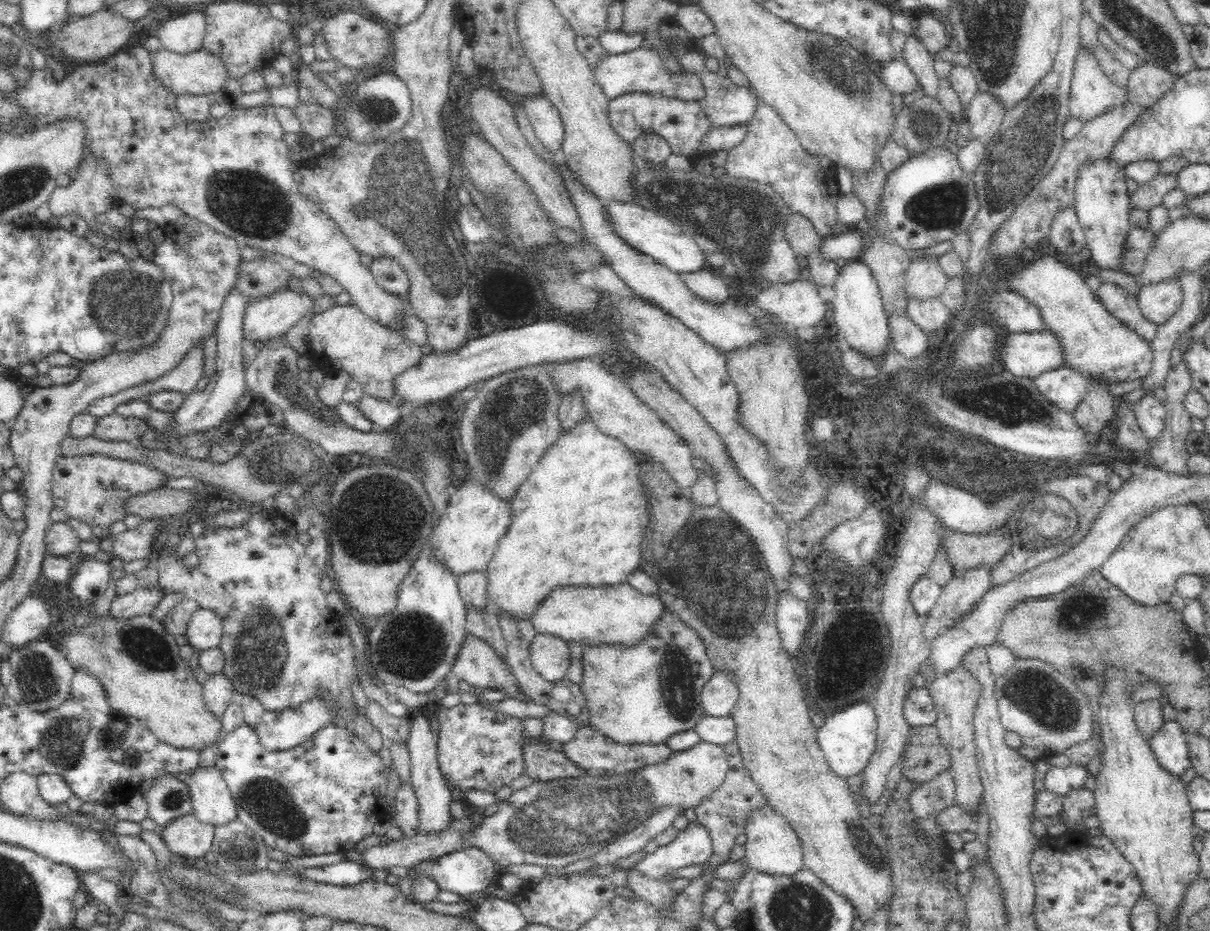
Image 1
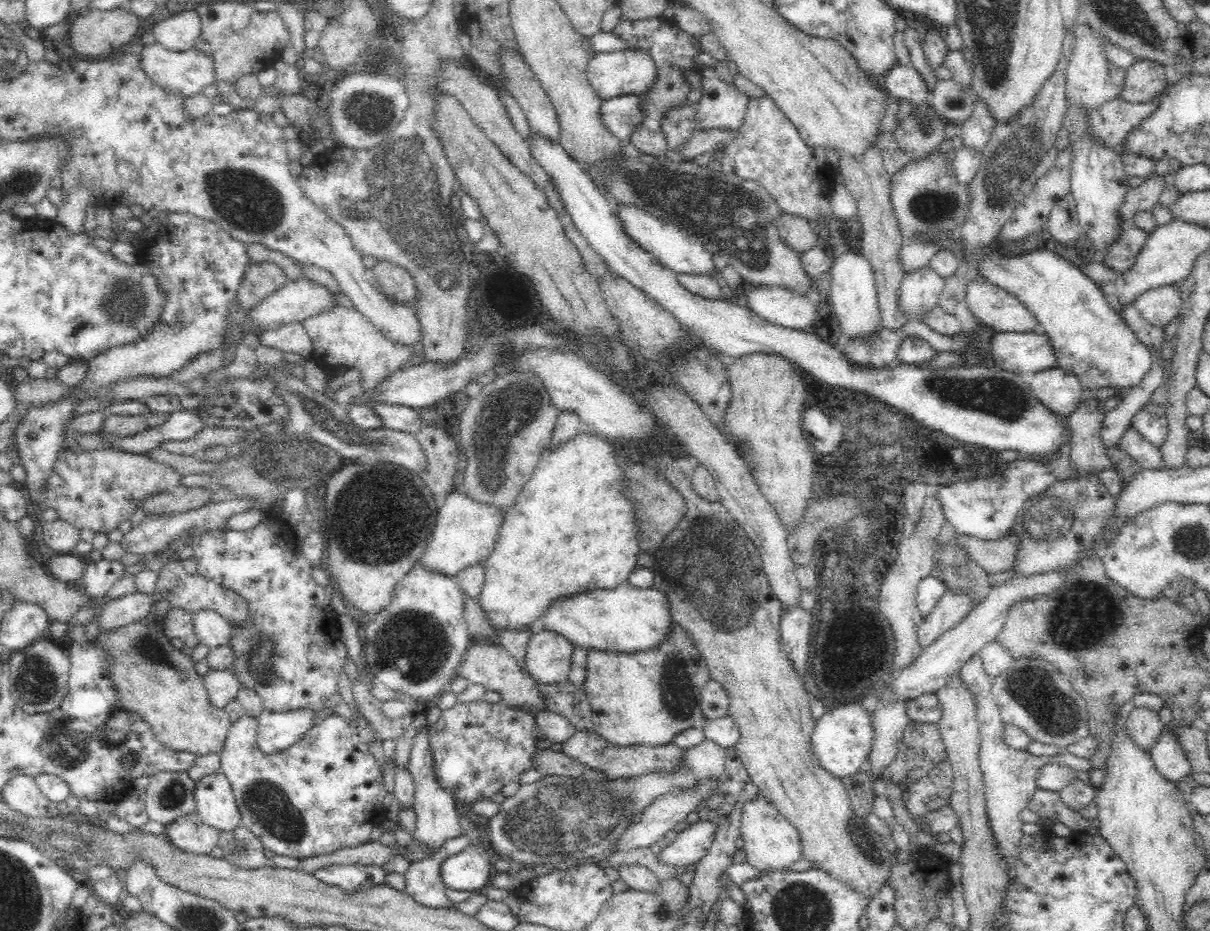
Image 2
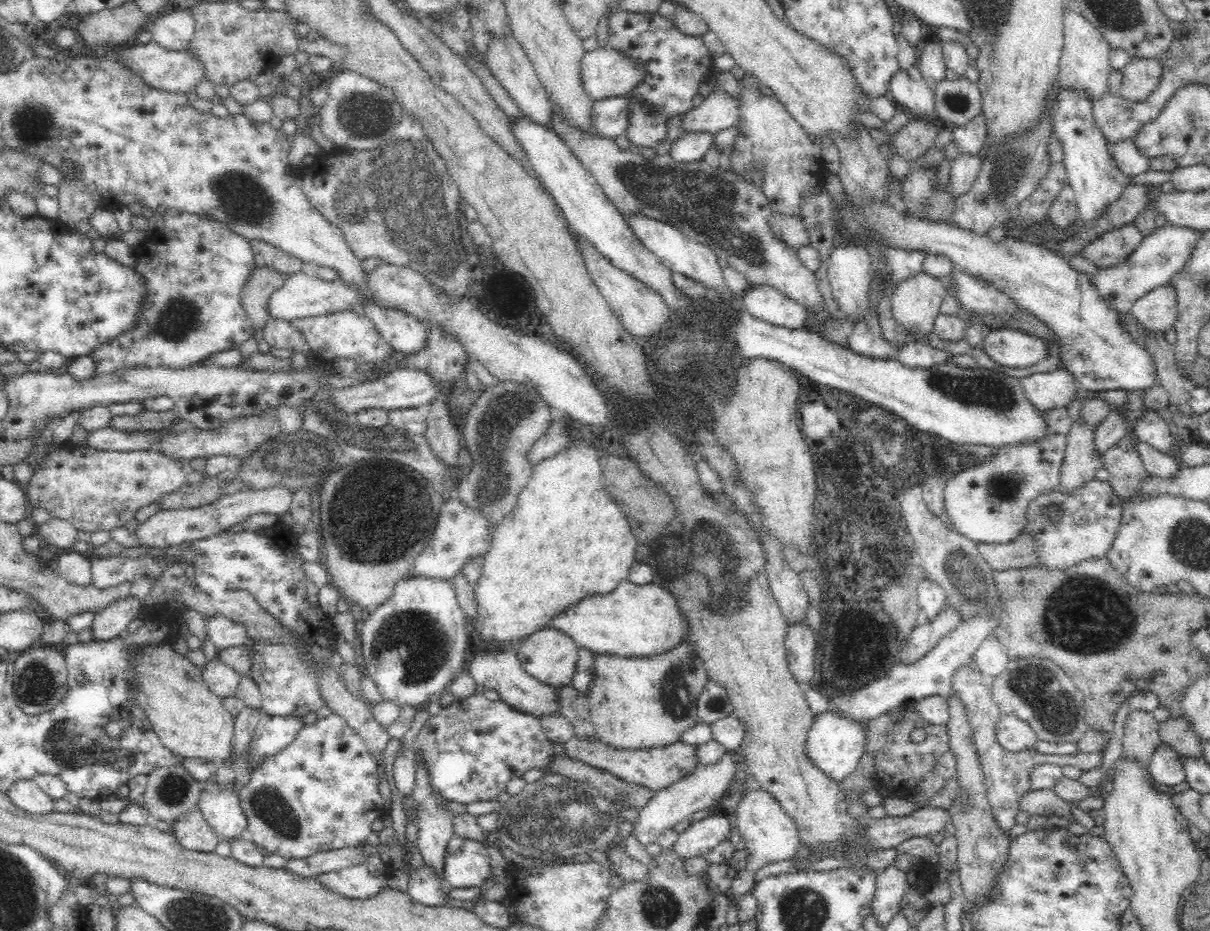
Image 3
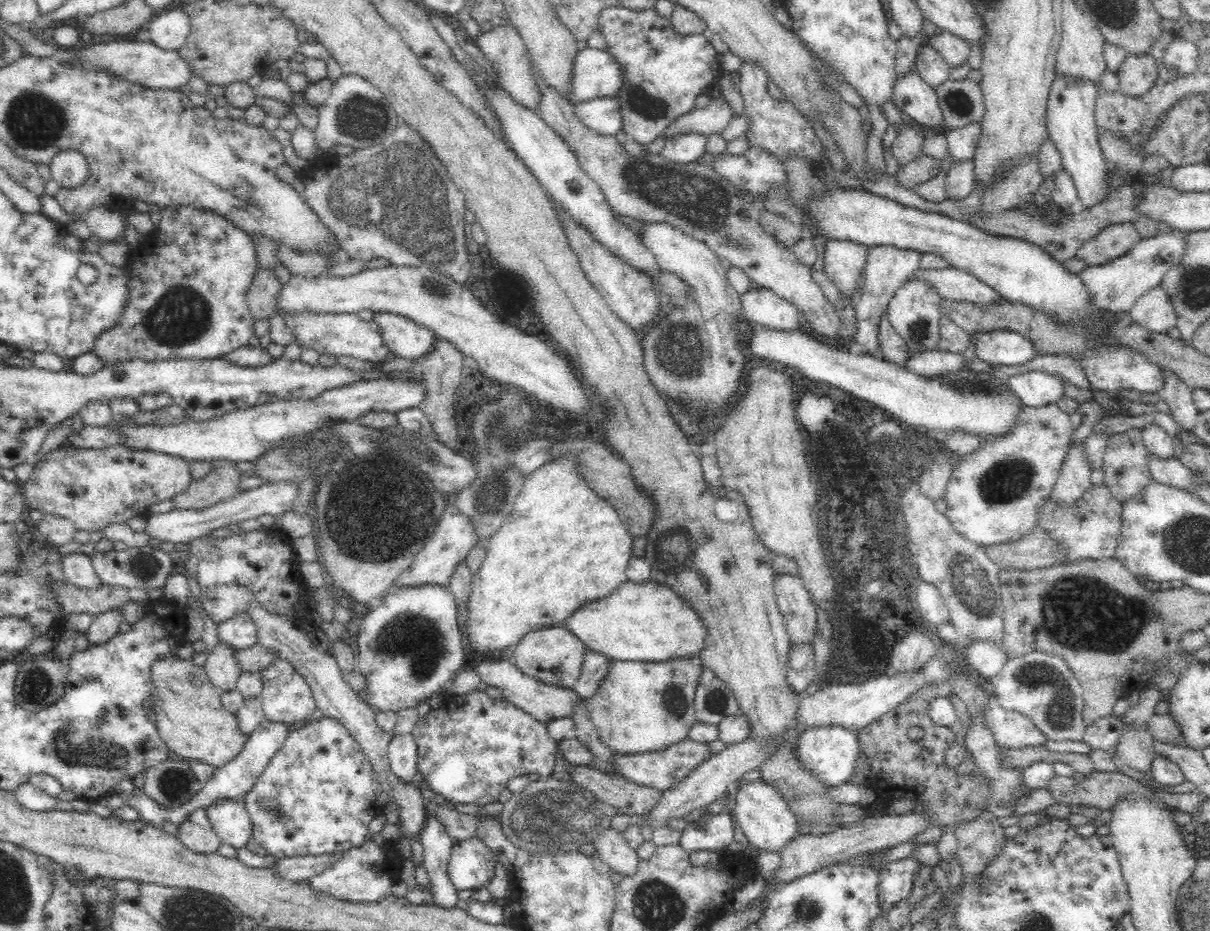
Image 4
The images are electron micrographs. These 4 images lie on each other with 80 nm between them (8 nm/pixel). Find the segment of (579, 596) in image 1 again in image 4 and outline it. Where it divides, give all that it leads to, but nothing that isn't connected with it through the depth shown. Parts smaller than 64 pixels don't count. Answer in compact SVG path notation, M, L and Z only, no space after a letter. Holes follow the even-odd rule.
M624 582L601 600L585 603L559 626L568 628L588 650L616 660L664 662L672 656L700 655L706 629L692 606L662 584Z

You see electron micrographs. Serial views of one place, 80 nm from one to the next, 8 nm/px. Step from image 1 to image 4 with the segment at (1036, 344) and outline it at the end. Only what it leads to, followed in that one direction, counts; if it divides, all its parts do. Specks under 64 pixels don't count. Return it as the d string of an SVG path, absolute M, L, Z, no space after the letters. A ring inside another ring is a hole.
M998 329L976 334L976 357L987 364L1026 364L1037 355L1034 343L1018 332Z

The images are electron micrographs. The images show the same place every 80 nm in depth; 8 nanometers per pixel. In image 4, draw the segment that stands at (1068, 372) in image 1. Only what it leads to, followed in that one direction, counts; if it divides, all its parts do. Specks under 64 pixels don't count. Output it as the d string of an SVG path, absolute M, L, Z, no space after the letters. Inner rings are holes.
M1030 371L1011 376L1007 381L1025 406L1036 408L1057 404L1065 396L1066 380L1059 375Z

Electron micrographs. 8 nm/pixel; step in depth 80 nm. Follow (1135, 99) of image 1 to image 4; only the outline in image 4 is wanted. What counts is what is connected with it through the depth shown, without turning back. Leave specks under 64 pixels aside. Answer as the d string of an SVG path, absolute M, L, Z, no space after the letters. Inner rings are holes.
M1151 54L1128 55L1117 71L1119 92L1125 97L1140 98L1150 92L1158 80L1159 69Z

